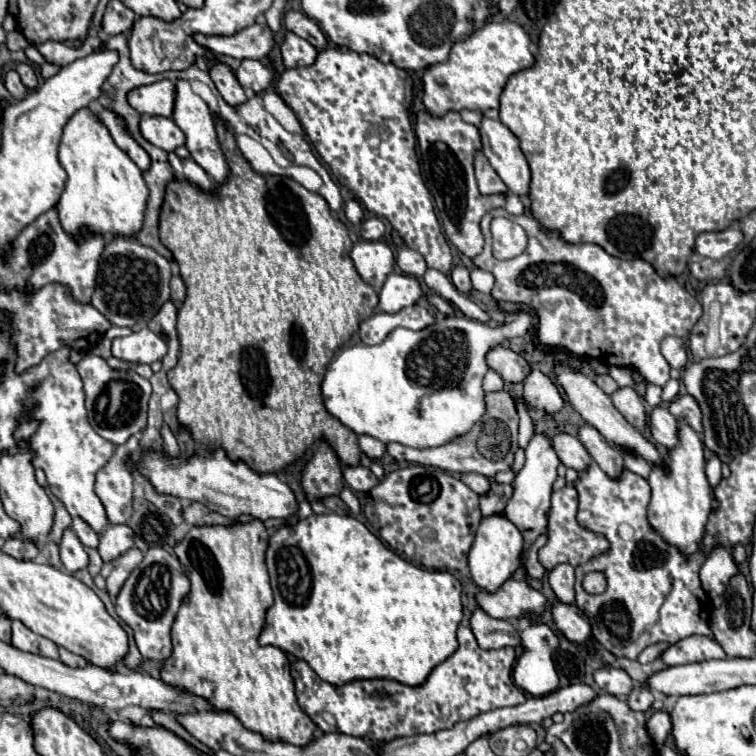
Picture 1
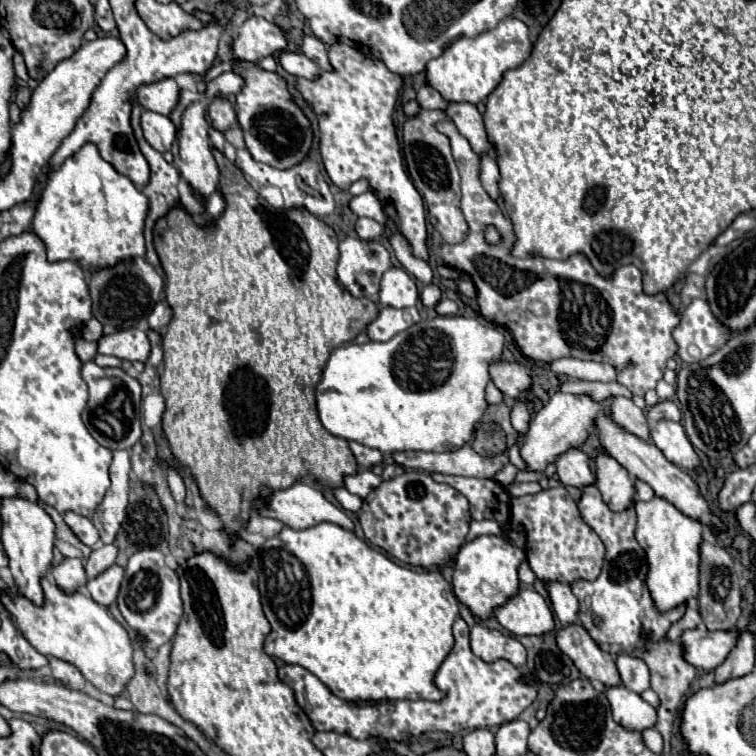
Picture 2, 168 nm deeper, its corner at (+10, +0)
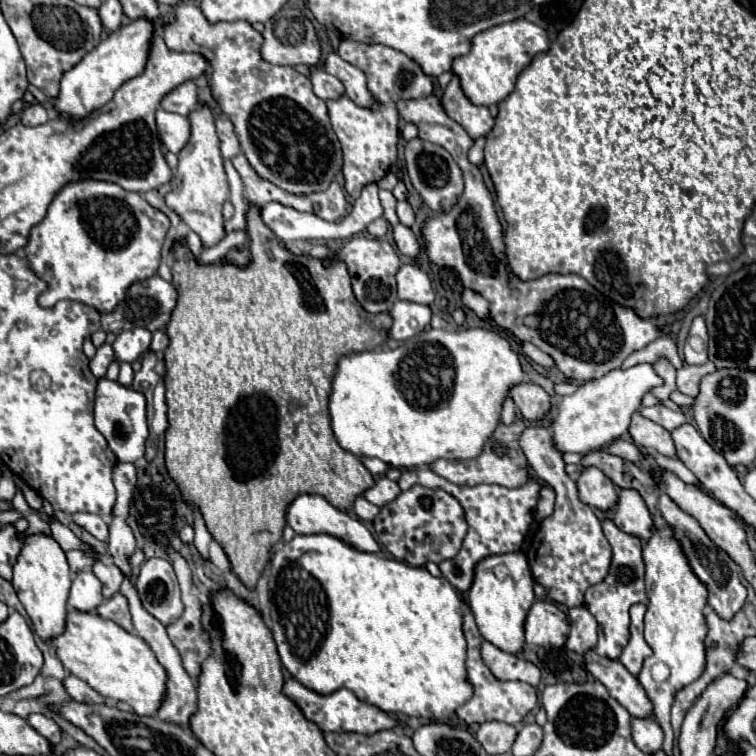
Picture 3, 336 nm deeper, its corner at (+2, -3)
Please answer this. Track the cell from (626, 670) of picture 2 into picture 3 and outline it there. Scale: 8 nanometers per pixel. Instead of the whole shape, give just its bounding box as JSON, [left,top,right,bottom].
[619,603,651,675]

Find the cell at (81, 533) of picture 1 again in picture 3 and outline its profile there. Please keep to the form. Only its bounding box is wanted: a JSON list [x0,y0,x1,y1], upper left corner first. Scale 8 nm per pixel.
[73,513,109,541]

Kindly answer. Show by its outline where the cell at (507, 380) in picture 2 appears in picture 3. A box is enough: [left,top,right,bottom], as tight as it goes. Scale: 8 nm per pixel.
[509,383,551,421]

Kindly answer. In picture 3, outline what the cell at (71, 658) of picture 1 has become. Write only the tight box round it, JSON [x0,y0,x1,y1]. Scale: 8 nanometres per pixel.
[63,675,105,703]

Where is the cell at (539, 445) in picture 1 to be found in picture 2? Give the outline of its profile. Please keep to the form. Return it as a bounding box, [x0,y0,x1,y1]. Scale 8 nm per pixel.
[521,392,611,472]

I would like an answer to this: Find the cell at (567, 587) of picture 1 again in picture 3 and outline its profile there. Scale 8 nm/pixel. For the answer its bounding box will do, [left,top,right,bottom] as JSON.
[565,605,599,655]

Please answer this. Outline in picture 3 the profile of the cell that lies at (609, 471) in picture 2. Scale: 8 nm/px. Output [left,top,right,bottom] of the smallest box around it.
[613,489,653,541]

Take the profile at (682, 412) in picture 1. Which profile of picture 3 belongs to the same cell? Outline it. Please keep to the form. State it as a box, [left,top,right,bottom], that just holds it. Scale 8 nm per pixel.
[639,405,687,431]

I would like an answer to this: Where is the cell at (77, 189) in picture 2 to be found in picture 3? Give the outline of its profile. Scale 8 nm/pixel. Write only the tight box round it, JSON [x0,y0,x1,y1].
[25,181,169,313]

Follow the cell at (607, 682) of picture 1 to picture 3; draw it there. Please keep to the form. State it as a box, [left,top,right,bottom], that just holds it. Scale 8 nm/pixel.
[631,717,663,755]

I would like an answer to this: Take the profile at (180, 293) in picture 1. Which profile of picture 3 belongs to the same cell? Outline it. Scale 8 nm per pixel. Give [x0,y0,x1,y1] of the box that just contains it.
[151,331,169,353]

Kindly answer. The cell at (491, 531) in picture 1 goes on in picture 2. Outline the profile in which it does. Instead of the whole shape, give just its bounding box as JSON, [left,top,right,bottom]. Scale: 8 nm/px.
[453,536,523,616]

